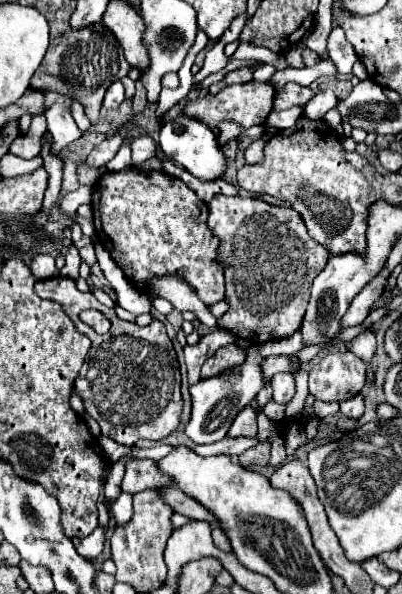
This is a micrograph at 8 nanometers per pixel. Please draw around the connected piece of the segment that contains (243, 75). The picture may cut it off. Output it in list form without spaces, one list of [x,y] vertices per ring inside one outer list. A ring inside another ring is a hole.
[[[241,67],[241,69],[237,69],[237,71],[231,71],[231,73],[227,73],[219,83],[213,83],[211,87],[209,87],[209,93],[217,93],[217,91],[223,91],[227,85],[233,85],[233,83],[247,83],[247,81],[251,81],[251,77],[253,77],[253,71],[249,69],[249,67]]]

